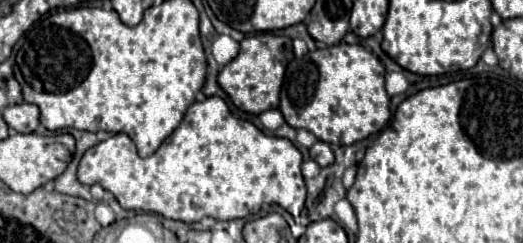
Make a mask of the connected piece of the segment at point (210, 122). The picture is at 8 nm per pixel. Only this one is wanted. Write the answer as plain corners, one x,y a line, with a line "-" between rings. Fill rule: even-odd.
207,97
201,103
193,103
181,125
161,143
161,147
141,159
137,155
135,143
125,135
117,133
95,147
87,149
79,163
79,181
83,185
99,183
103,189
111,191
123,209
159,213
165,219
177,219
183,223
195,223
203,217
213,217
217,221
229,219
249,219
253,217
265,201
277,203
297,217
305,205
305,181
301,173
303,157
301,151
285,137
271,137
259,131
251,121
235,119
221,97

